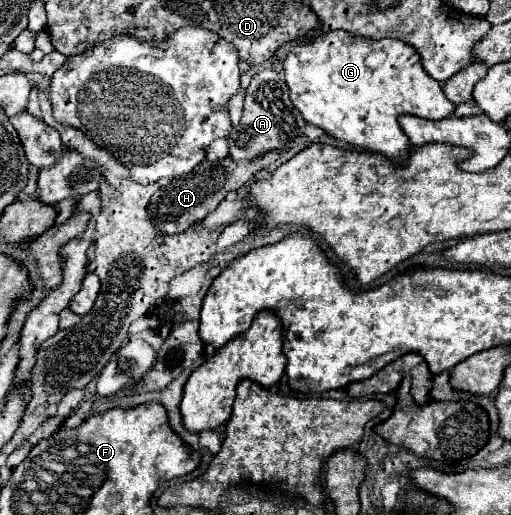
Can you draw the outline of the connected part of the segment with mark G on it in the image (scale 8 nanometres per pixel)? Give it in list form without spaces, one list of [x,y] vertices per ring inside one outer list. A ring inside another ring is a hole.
[[[324,32],[304,46],[296,46],[284,60],[284,80],[290,88],[290,100],[300,110],[308,124],[322,128],[336,140],[348,142],[354,148],[366,152],[380,152],[396,162],[406,162],[410,156],[410,142],[402,132],[398,118],[402,114],[424,116],[428,120],[448,118],[454,112],[454,104],[444,96],[440,82],[428,76],[414,56],[414,48],[400,40],[368,40],[362,36],[348,36],[348,32]]]

